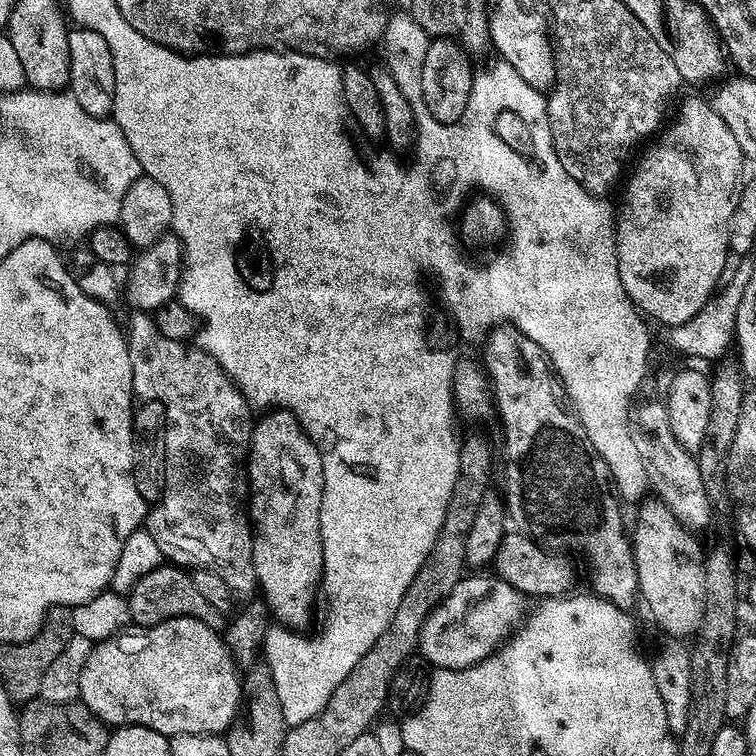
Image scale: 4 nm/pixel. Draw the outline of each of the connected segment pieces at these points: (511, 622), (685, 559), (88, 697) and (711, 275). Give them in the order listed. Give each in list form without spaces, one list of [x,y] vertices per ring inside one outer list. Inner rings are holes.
[[[484,574],[461,576],[420,628],[419,653],[435,669],[469,668],[471,664],[481,663],[496,651],[521,621],[526,603],[521,592],[500,576],[480,575]]]
[[[659,498],[641,503],[638,509],[636,529],[631,529],[630,539],[638,574],[639,599],[642,604],[644,600],[653,622],[665,632],[665,637],[695,637],[702,624],[705,605],[705,549],[700,549],[699,542],[692,537],[695,535]]]
[[[175,616],[161,624],[155,624],[149,628],[137,627],[135,630],[125,630],[119,635],[114,635],[108,640],[101,640],[93,647],[90,658],[86,658],[86,666],[82,666],[82,678],[80,679],[80,700],[90,711],[95,712],[96,717],[103,720],[108,726],[123,726],[137,724],[146,726],[158,734],[166,737],[174,737],[178,734],[206,734],[215,736],[224,734],[232,725],[232,721],[242,708],[242,676],[236,667],[236,661],[232,659],[232,650],[224,644],[224,637],[217,629],[206,626],[206,622],[198,622],[198,618],[189,616]]]
[[[696,96],[690,97],[689,100],[681,106],[680,113],[676,116],[676,121],[674,121],[672,125],[670,124],[671,123],[643,149],[645,152],[641,154],[640,161],[637,162],[636,169],[633,170],[628,180],[628,185],[624,188],[624,197],[620,200],[620,208],[618,204],[618,211],[615,213],[614,223],[616,226],[618,274],[622,278],[622,286],[626,290],[626,294],[649,321],[657,320],[660,324],[675,326],[677,324],[690,322],[690,318],[694,318],[694,314],[698,314],[702,310],[702,306],[706,306],[706,302],[714,295],[718,285],[721,283],[720,275],[723,274],[724,267],[726,267],[725,272],[729,267],[728,227],[730,226],[730,218],[734,214],[734,206],[738,206],[738,198],[740,197],[742,187],[740,175],[744,172],[746,157],[744,151],[738,146],[738,138],[734,138],[734,133],[730,130],[730,126],[716,113],[715,107],[713,107],[709,101],[707,104],[706,101],[699,100]]]

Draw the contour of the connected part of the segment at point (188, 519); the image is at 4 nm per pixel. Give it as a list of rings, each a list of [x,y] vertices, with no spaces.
[[[133,311],[132,317],[128,320],[128,328],[126,339],[128,342],[128,353],[130,354],[130,370],[132,371],[132,391],[137,397],[140,396],[145,402],[153,400],[161,400],[168,403],[170,414],[172,415],[172,428],[168,431],[168,480],[164,483],[164,487],[158,499],[151,505],[150,511],[146,517],[146,531],[149,535],[160,544],[165,553],[181,552],[188,560],[193,560],[196,566],[207,566],[209,569],[215,569],[219,577],[226,582],[232,591],[233,597],[252,598],[257,595],[258,585],[256,582],[256,571],[254,570],[254,554],[252,553],[252,521],[248,514],[248,448],[252,444],[252,425],[254,423],[253,405],[245,400],[244,395],[240,393],[235,382],[226,375],[222,370],[222,366],[218,366],[218,362],[210,354],[206,354],[198,346],[187,348],[184,340],[174,341],[166,338],[158,330],[155,319],[149,313]]]

